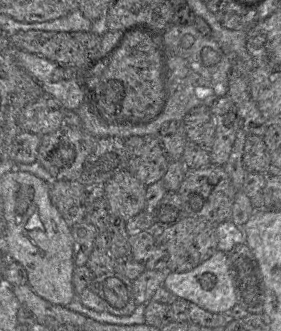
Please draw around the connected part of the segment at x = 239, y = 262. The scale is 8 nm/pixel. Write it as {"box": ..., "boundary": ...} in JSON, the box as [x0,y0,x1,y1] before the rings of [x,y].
{"box":[228,245,264,314],"boundary":[[[235,245],[228,253],[236,304],[249,314],[264,312],[264,280],[259,263],[248,245]]]}

